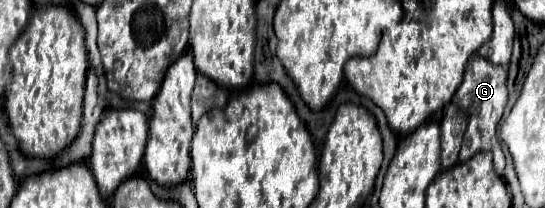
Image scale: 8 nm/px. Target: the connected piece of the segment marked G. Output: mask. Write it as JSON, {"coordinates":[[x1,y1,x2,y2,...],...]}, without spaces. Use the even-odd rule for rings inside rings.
{"coordinates":[[474,54,468,62,466,68,466,78,462,82,462,86,458,88,458,92,454,94,456,102,462,102,462,106,466,106,468,110,468,128,464,134,464,144,460,150,460,160,470,160,476,152,490,152,494,158,494,168,498,172,498,176,502,176,506,160,504,160,504,152,498,140,498,124,500,118,504,114,506,102,508,102,508,90,506,90,506,70,494,70,494,66,490,66,488,62,482,62,482,58,478,58,478,54]]}

